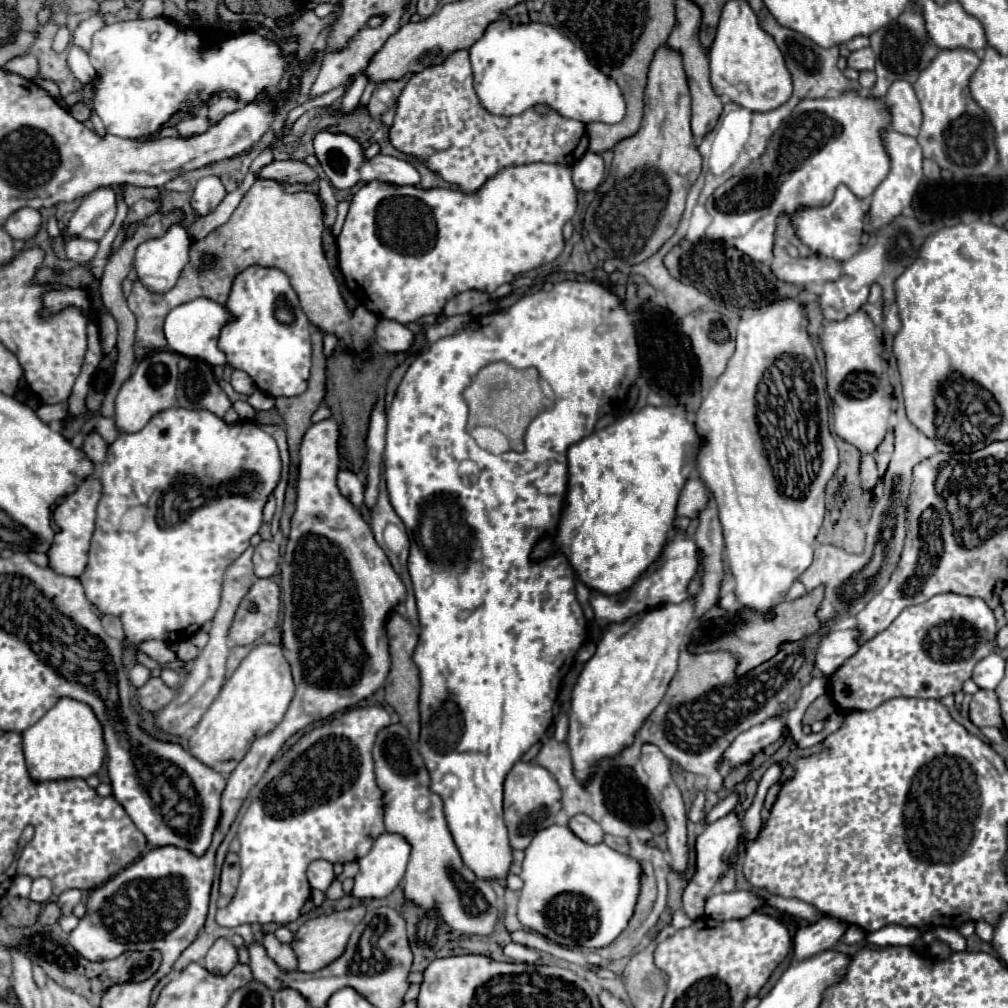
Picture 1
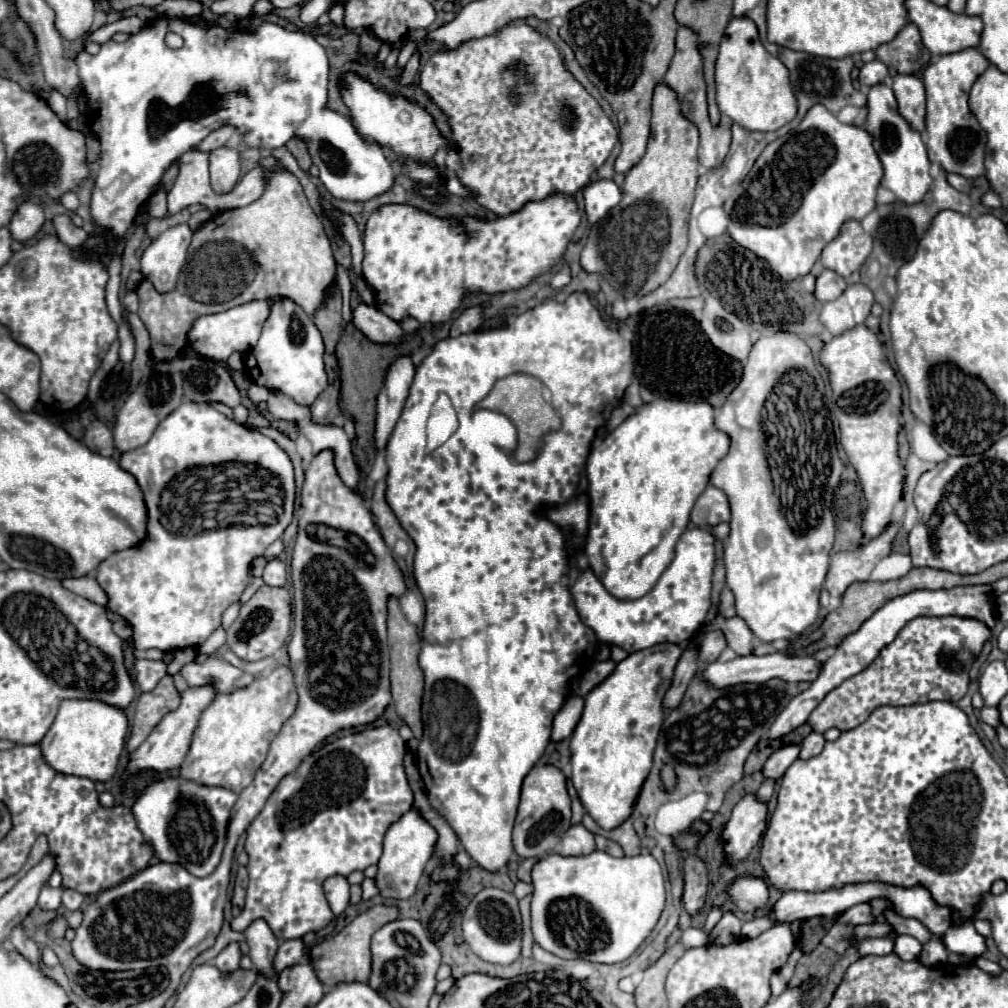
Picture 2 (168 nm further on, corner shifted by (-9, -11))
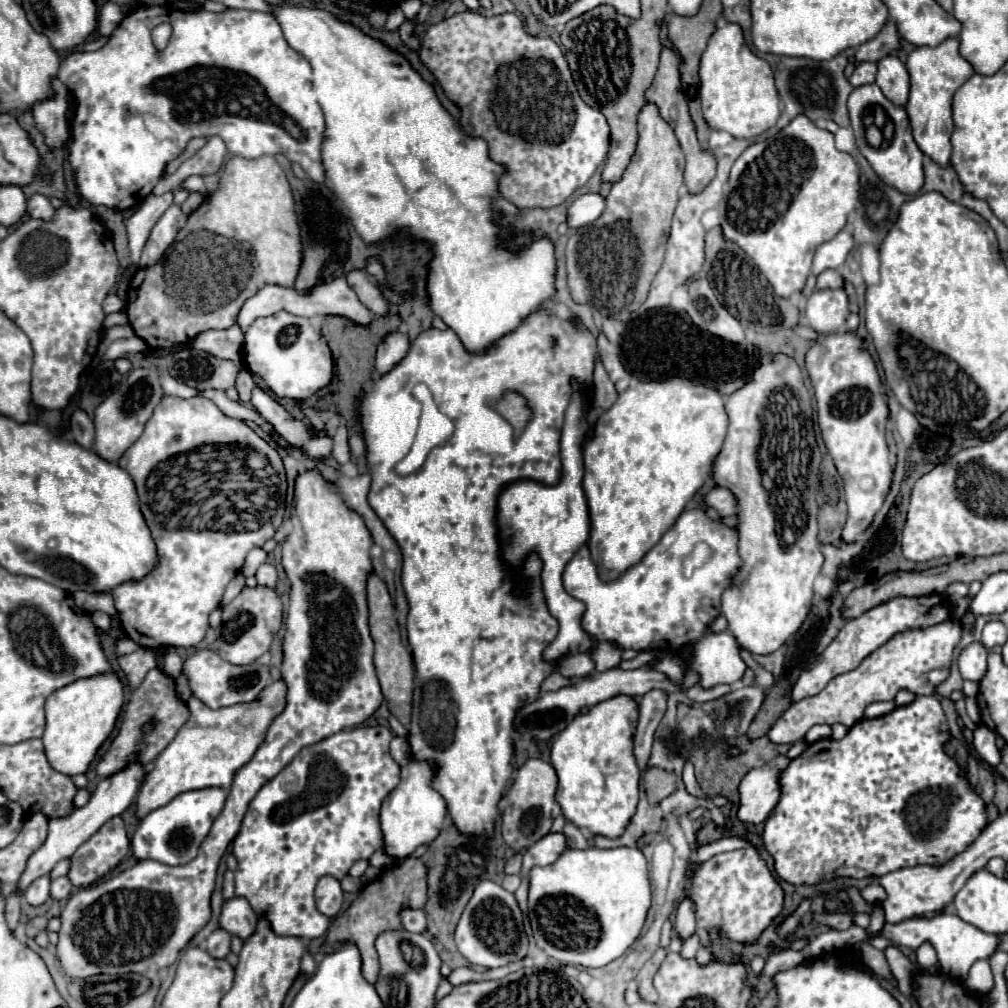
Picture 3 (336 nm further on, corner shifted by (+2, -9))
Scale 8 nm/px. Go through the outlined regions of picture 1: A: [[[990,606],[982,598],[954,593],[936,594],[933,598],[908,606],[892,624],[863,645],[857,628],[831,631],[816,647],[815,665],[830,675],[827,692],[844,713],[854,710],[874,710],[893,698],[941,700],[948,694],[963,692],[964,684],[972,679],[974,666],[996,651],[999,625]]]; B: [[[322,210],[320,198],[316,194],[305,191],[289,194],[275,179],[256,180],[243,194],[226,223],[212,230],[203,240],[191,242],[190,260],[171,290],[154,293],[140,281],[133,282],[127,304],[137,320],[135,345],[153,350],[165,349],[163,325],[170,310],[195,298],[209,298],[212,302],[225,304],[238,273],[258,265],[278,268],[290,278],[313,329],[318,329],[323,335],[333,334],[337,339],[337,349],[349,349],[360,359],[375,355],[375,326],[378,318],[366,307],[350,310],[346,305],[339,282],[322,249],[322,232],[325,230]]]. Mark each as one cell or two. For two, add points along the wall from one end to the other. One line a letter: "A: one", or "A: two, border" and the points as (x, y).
A: two, border (860, 644), (859, 648), (830, 675)
B: one

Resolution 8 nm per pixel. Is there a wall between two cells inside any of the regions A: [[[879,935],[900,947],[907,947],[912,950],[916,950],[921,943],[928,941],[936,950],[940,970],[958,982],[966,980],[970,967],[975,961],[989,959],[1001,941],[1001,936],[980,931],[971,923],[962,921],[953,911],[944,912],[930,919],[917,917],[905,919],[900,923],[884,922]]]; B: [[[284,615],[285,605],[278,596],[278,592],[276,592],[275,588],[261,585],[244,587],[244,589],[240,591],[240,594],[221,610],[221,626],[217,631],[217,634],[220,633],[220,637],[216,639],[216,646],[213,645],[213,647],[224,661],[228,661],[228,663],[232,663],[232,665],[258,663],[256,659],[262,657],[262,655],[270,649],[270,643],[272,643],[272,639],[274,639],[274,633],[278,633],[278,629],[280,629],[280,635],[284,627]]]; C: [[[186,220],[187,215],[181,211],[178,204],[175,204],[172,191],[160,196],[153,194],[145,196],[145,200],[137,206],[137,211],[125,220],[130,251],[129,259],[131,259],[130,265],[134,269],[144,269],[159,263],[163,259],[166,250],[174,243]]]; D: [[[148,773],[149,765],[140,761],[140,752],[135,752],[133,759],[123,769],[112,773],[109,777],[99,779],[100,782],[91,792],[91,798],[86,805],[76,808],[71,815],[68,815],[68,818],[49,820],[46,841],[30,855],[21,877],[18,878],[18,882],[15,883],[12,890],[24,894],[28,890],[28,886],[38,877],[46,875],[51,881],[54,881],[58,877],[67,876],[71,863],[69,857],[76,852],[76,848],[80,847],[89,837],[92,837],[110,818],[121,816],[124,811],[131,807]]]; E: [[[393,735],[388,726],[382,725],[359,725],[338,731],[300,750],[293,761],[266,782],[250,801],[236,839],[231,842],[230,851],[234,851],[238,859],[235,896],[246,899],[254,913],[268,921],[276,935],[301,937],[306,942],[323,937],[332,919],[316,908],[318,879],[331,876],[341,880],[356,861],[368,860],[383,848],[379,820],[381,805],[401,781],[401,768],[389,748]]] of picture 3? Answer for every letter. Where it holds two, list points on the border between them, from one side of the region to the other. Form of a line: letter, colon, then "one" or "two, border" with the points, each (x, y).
A: one
B: one
C: two, border (174, 204), (153, 225), (143, 244), (138, 259), (139, 267)
D: two, border (68, 858), (62, 858), (47, 875)
E: one

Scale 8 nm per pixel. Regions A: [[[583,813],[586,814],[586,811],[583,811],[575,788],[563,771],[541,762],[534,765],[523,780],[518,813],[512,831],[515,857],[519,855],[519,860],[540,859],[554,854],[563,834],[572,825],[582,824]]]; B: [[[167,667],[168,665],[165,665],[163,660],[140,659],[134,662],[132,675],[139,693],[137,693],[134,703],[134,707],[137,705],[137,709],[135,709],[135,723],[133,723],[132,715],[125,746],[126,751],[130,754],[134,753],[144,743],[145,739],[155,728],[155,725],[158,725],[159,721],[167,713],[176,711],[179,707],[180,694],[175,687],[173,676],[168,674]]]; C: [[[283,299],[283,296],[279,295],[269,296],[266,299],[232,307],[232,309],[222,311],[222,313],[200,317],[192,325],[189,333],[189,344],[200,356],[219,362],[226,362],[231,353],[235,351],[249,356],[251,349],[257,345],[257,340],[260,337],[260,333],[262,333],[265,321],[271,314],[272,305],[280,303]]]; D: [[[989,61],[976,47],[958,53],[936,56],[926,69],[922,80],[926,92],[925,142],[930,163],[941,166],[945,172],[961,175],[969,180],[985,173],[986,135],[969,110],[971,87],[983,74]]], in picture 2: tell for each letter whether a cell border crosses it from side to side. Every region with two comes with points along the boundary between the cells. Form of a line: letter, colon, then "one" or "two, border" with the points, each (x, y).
A: two, border (568, 779), (566, 787), (571, 800), (570, 822), (572, 824)
B: two, border (167, 674), (152, 690), (139, 692)
C: one
D: one

